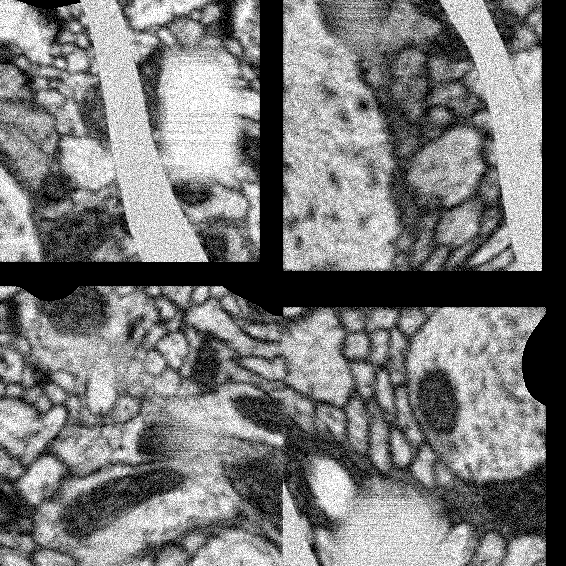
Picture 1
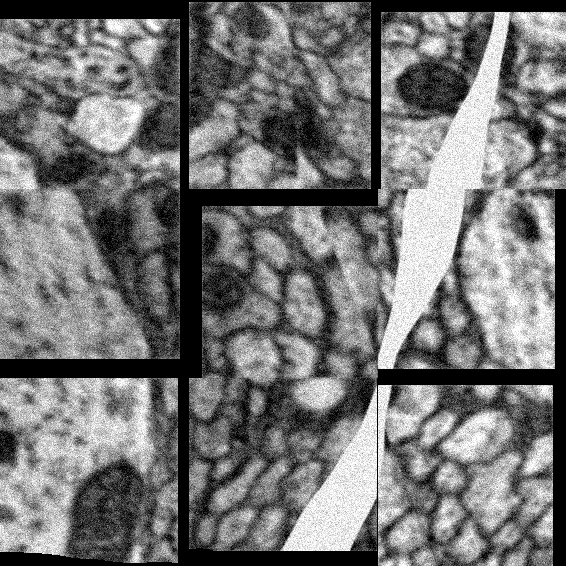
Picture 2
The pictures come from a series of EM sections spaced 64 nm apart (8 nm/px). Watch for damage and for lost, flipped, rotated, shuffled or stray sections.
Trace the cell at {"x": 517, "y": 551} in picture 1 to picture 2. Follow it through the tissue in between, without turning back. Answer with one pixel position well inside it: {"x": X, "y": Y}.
{"x": 544, "y": 451}

